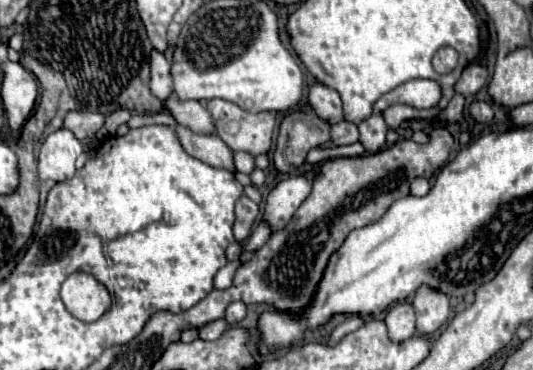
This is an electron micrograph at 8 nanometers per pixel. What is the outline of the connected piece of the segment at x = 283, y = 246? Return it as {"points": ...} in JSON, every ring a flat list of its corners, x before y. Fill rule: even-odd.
{"points":[[436,125,434,129,430,129,430,141,426,145,418,145,410,139,404,139,394,143,394,147,388,147,386,151,380,151,374,155,338,157,322,163,312,183,312,195,308,195,308,199,298,207,288,227,284,227,282,231,274,231,266,241,266,245,258,249,254,257,242,263,240,269,236,271,236,287,244,287,244,299,252,299,252,303,268,303,282,311,284,309,294,313,302,311,312,301,312,295,316,293,316,287,322,279,322,273,328,265,330,255,344,243,346,235,356,227,364,227,368,223,378,221,396,199,402,199,410,193,412,179,416,177,430,179,434,171,444,167,448,163,452,143,454,143,454,137,450,135,450,131,442,125]]}

